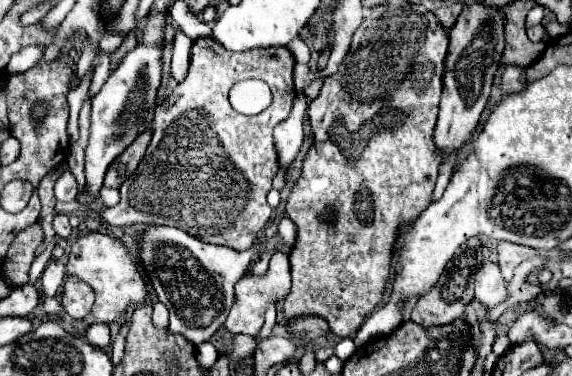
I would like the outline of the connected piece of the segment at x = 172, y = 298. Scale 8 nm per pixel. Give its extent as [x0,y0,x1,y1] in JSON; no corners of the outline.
[138,225,252,345]

